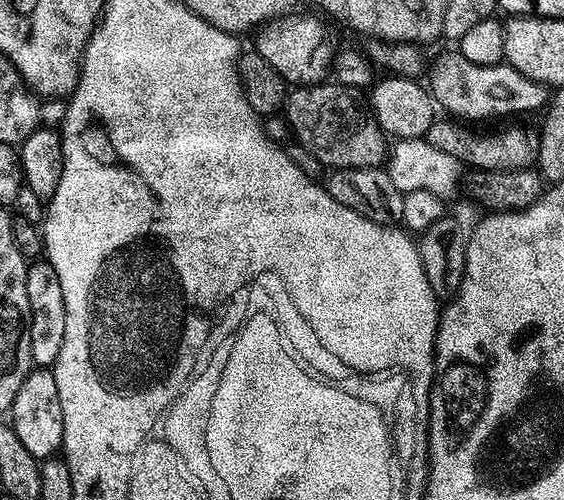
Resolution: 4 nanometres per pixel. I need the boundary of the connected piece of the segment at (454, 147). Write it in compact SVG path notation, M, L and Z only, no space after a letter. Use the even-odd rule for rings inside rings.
M450 117L435 118L434 124L427 129L425 139L428 145L441 149L456 157L456 161L470 169L479 171L524 171L535 166L538 158L538 136L532 130L496 131L492 135L477 135L469 131L469 126ZM446 118L446 119L442 119ZM462 126L462 127L461 127Z

